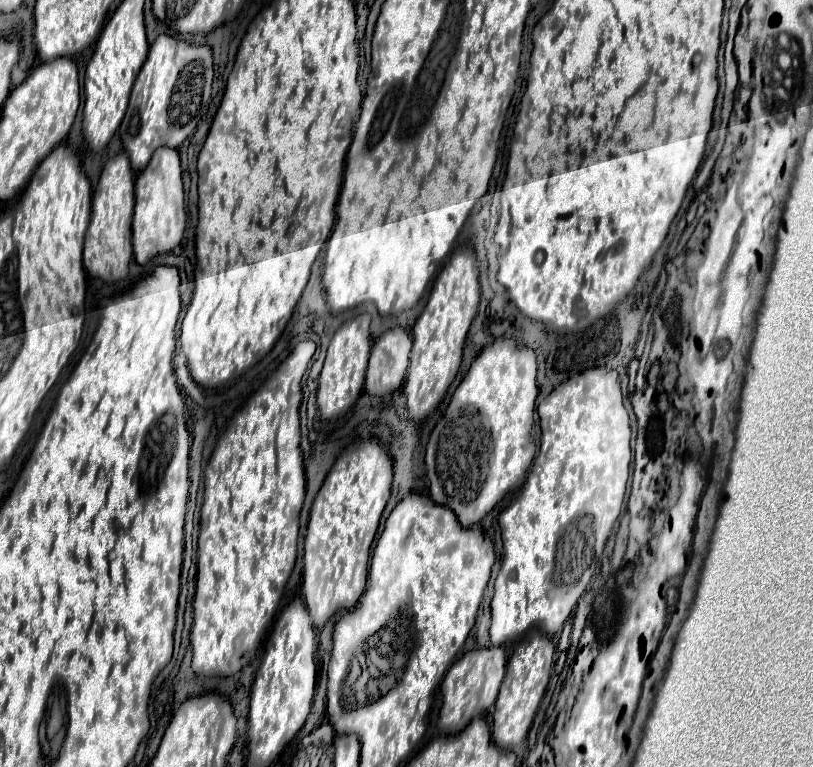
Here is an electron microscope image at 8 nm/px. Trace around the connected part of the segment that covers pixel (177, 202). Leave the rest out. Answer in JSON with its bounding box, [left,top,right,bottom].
[133,148,187,264]

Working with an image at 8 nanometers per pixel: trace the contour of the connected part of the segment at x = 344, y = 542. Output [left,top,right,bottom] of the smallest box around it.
[303,440,393,628]

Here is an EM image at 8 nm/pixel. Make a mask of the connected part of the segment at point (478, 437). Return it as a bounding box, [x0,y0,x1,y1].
[427,338,537,526]

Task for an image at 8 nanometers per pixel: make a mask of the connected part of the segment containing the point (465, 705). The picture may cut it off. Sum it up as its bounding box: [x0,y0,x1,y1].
[439,646,507,734]

